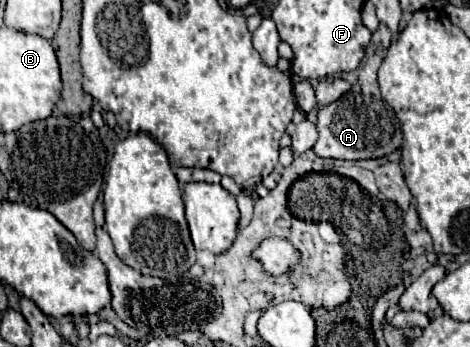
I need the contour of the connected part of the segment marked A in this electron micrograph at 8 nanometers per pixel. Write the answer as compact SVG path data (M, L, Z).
M378 54L370 56L358 76L358 82L350 88L350 110L348 110L348 96L338 98L328 106L320 106L316 128L318 128L318 142L314 144L316 156L322 158L340 158L340 160L362 160L362 158L380 158L400 148L400 124L394 116L394 110L382 100L376 72L382 64Z

